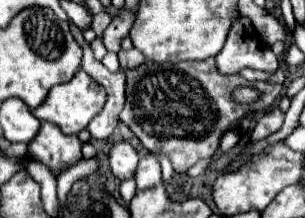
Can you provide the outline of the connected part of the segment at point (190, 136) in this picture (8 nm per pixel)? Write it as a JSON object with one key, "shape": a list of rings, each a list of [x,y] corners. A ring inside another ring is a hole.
{"shape":[[[214,59],[180,61],[180,63],[152,63],[126,71],[128,97],[120,113],[120,121],[128,125],[150,153],[166,153],[172,159],[176,173],[186,173],[198,159],[212,157],[218,149],[222,133],[240,117],[254,111],[268,111],[274,107],[284,91],[282,85],[264,81],[246,81],[240,75],[224,75],[218,71]],[[252,87],[260,93],[258,101],[244,105],[232,99],[234,89]]]}

